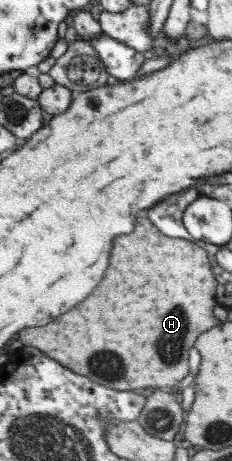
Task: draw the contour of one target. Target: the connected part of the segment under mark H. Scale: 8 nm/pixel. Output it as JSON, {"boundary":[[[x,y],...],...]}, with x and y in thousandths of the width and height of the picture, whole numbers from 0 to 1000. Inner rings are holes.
{"boundary":[[[616,466],[582,479],[565,510],[513,510],[496,518],[478,579],[461,579],[427,631],[211,705],[86,718],[82,740],[112,755],[168,757],[315,807],[405,826],[427,822],[427,833],[461,831],[461,839],[513,848],[608,848],[629,839],[728,846],[806,813],[806,761],[832,753],[841,731],[927,707],[914,670],[931,659],[931,623],[892,549],[866,529],[694,510]]]}

